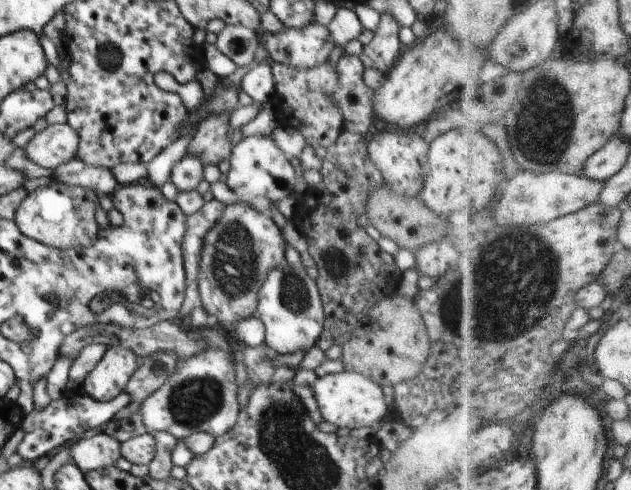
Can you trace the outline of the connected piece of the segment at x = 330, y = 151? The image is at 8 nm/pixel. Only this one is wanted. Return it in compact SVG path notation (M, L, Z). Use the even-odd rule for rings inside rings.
M342 130L337 141L327 148L327 153L323 158L323 167L321 168L322 181L313 190L310 187L304 195L295 203L295 209L291 222L306 239L309 244L309 255L314 259L315 266L318 269L318 277L315 279L317 289L319 290L323 308L325 310L325 323L323 333L315 344L320 350L326 352L332 345L345 345L355 331L363 323L367 312L370 312L378 301L386 298L386 292L383 292L384 285L388 284L385 276L390 276L390 288L394 288L394 280L398 280L399 268L391 254L382 251L377 241L374 240L364 228L358 224L358 217L366 211L367 202L373 192L373 188L368 190L352 190L356 184L375 184L382 186L384 184L382 173L374 166L367 153L367 142L362 135ZM337 199L344 199L348 204L354 204L356 208L332 208Z

